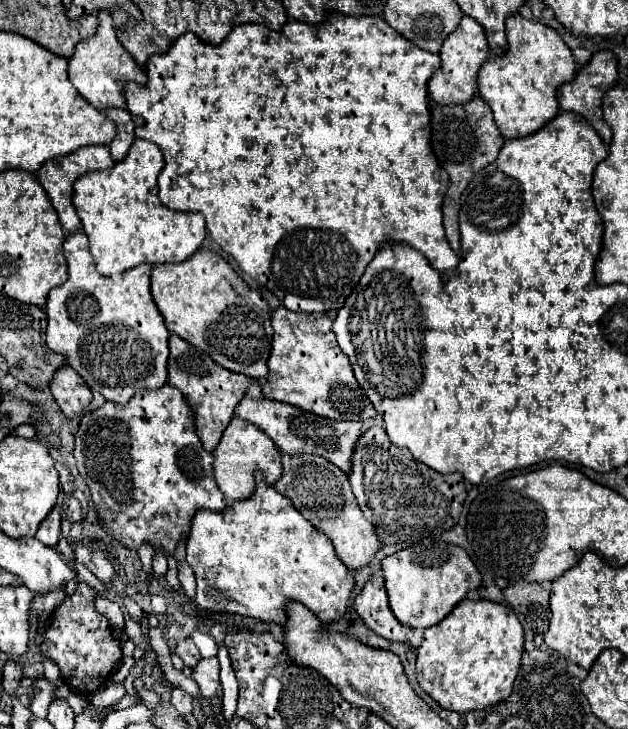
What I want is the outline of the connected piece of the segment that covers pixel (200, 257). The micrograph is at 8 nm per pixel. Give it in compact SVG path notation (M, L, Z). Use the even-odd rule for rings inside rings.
M198 249L184 263L154 265L152 297L170 333L208 353L218 365L248 377L266 377L272 325L270 311L250 303L238 287L248 287L238 273L214 251Z

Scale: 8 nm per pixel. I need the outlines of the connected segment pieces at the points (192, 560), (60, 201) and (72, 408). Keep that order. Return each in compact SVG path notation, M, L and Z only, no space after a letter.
M256 473L256 489L244 501L234 501L224 511L200 509L190 525L186 539L186 561L196 575L196 605L202 611L252 617L258 621L282 625L284 605L288 599L304 603L324 625L338 621L346 613L346 605L354 587L348 567L336 557L330 539L316 531L292 505L292 501L264 483Z
M88 145L88 147L80 147L78 151L74 153L68 153L64 157L56 157L56 159L50 159L46 161L40 169L38 169L38 181L42 183L42 187L46 189L56 213L58 213L58 219L62 223L62 229L64 233L74 233L80 229L80 219L74 211L74 205L72 205L72 183L84 175L86 171L92 171L92 169L108 169L112 167L114 161L110 157L110 151L106 145Z
M66 363L56 371L50 383L50 391L68 419L78 419L84 407L92 401L90 387Z

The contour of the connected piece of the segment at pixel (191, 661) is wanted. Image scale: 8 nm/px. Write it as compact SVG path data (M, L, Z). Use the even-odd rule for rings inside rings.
M186 639L186 641L178 643L178 647L176 647L176 655L178 655L178 657L184 661L184 665L190 667L190 669L194 669L196 663L200 661L200 651L198 651L198 647L194 645L192 639Z

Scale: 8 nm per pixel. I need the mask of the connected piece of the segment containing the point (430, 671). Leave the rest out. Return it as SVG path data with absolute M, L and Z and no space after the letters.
M462 599L440 623L424 629L416 657L420 687L442 707L466 713L500 703L512 693L524 651L518 617L494 601Z

